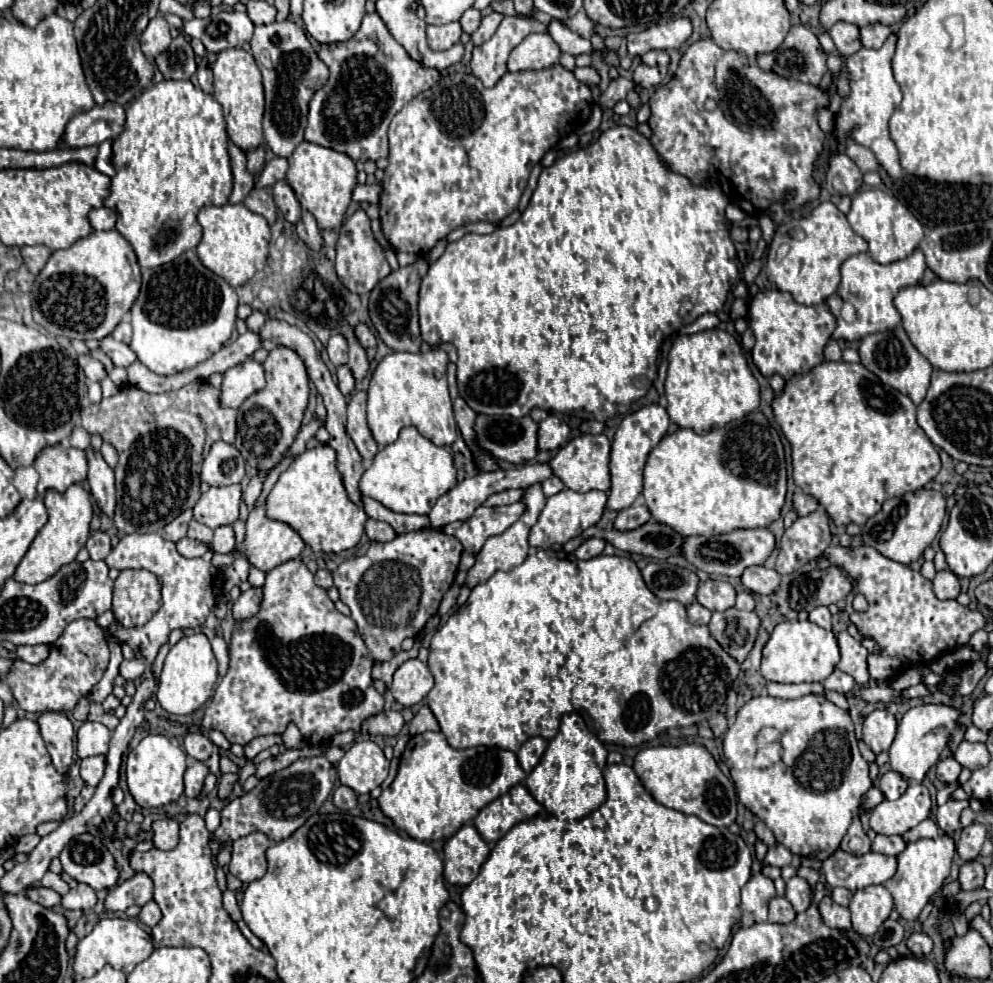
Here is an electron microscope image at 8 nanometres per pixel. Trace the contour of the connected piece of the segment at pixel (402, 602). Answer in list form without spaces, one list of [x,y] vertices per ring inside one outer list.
[[[424,528],[398,534],[390,542],[370,542],[364,556],[342,562],[334,570],[334,586],[350,608],[374,662],[388,662],[400,652],[404,638],[414,638],[438,612],[444,592],[454,582],[462,544],[442,530]]]

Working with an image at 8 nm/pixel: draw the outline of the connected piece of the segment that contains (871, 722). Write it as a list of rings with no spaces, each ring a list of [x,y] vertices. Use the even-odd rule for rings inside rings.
[[[874,710],[864,718],[862,740],[874,754],[888,750],[894,738],[896,738],[896,718],[890,712]]]

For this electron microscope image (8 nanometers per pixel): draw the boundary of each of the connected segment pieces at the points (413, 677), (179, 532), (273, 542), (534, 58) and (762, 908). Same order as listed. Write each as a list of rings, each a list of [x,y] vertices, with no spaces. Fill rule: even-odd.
[[[414,658],[414,660],[404,662],[396,670],[390,692],[396,698],[396,702],[410,708],[410,706],[422,702],[424,696],[432,690],[432,686],[434,686],[434,678],[432,678],[428,666],[422,664],[418,658]]]
[[[184,510],[178,518],[174,518],[168,526],[164,526],[162,530],[162,538],[170,540],[170,542],[178,542],[186,536],[188,532],[188,522],[192,520],[192,510]]]
[[[266,502],[250,512],[248,522],[246,522],[246,540],[238,546],[238,552],[240,552],[240,556],[246,556],[256,568],[268,572],[282,562],[298,558],[302,554],[302,550],[304,550],[304,540],[300,538],[300,534],[296,530],[292,530],[284,522],[278,522],[278,520],[272,520],[266,516]]]
[[[548,32],[544,34],[528,34],[510,54],[508,70],[542,70],[556,64],[560,58],[560,48],[552,40]]]
[[[754,874],[741,888],[742,926],[750,927],[768,920],[768,902],[776,896],[774,882],[762,874]]]

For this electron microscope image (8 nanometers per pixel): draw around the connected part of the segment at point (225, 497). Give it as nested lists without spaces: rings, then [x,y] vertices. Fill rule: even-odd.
[[[240,484],[210,488],[206,494],[200,496],[198,504],[194,506],[194,520],[206,524],[208,528],[232,526],[238,520],[240,500],[242,500]]]

